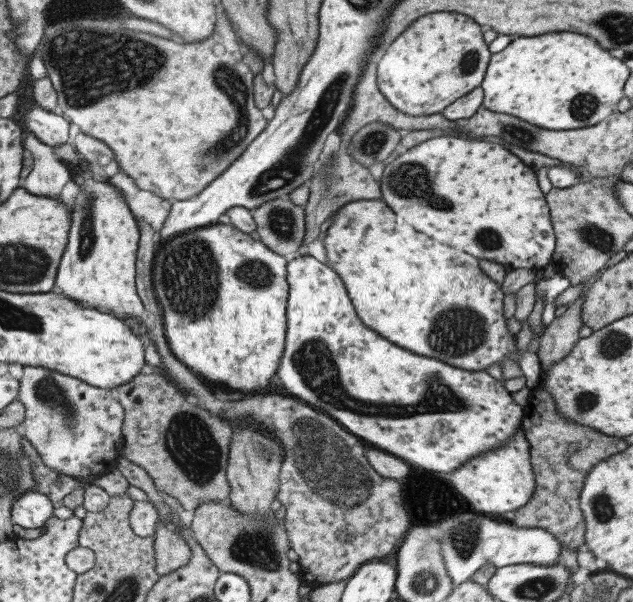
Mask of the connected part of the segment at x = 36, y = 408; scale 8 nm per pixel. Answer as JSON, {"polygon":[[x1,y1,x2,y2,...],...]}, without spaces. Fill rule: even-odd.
{"polygon":[[28,366,19,381,19,400,25,407,22,435,34,445,47,468,76,480,88,481,116,468,123,447,124,408,113,390,98,388,47,368]]}

